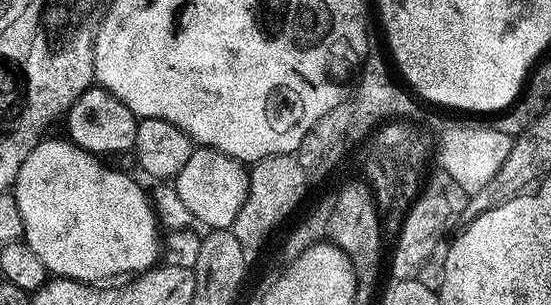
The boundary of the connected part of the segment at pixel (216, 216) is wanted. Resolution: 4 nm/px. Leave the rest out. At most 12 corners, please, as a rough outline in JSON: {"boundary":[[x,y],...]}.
{"boundary":[[196,147],[174,178],[209,230],[231,229],[246,203],[245,162]]}

